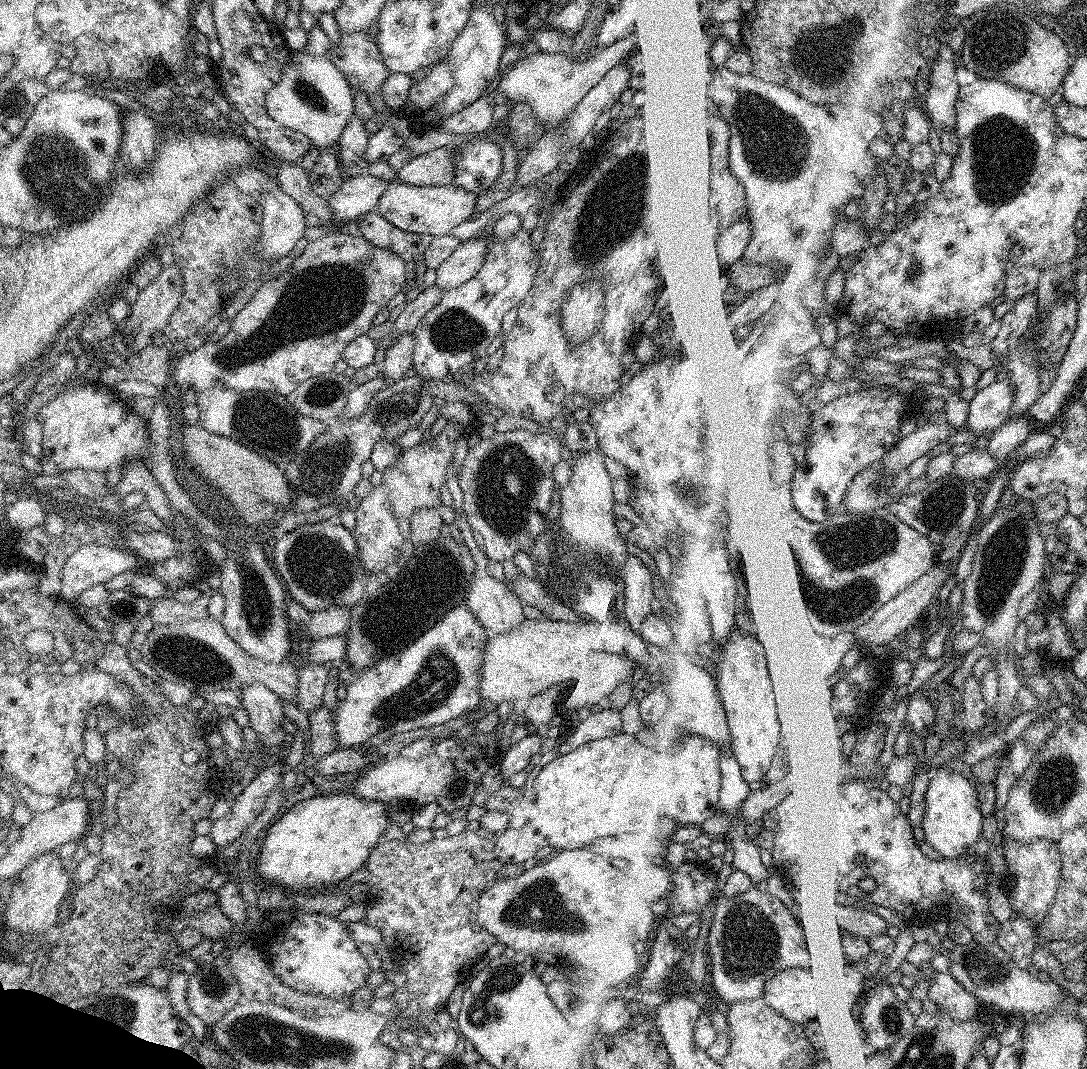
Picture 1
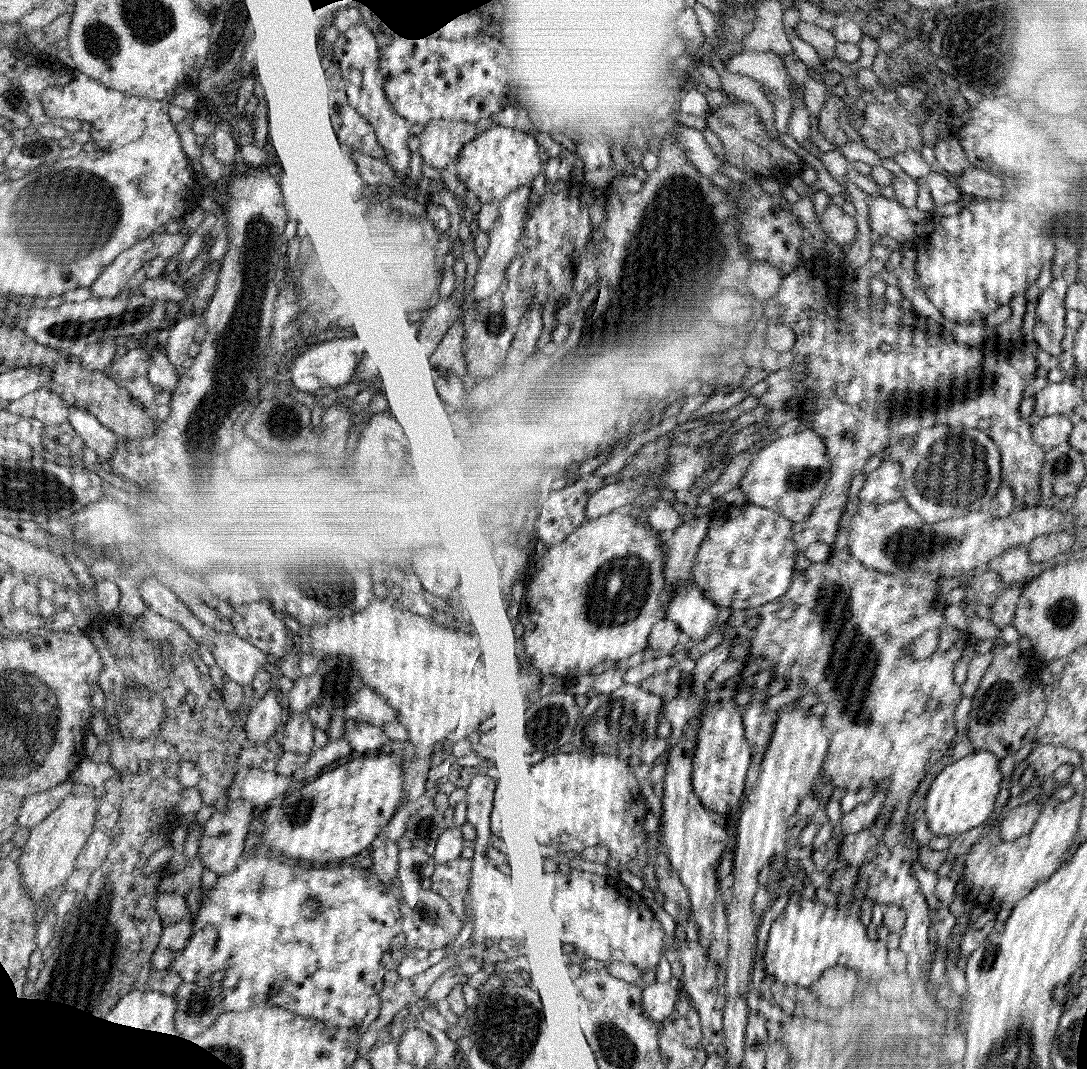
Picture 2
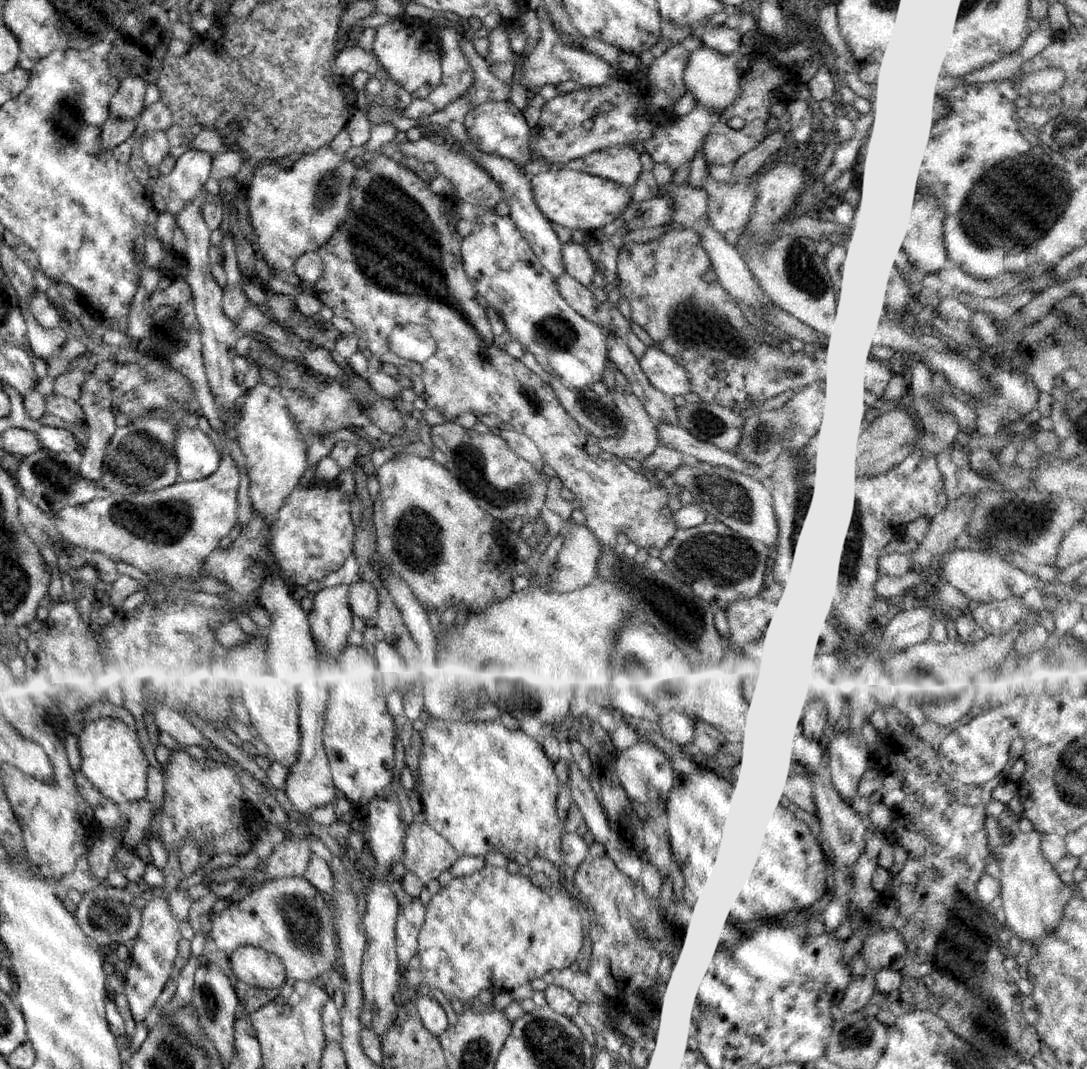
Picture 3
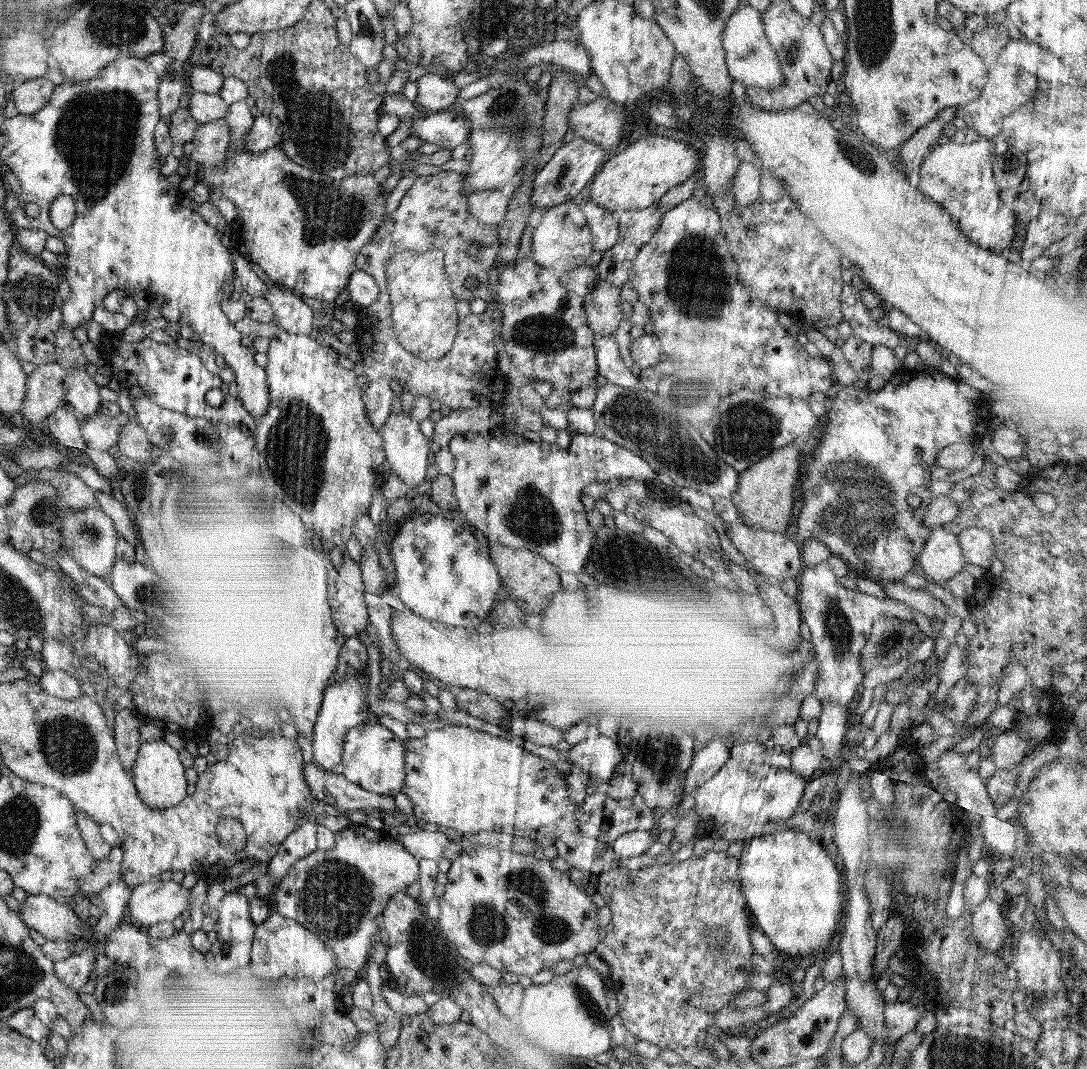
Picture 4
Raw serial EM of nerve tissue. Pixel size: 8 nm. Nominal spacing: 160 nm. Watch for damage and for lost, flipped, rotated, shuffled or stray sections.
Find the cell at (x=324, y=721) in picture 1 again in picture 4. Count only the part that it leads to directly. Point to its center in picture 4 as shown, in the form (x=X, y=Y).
(x=806, y=757)

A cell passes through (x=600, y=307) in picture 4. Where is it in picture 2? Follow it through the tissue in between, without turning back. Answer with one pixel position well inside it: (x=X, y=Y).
(x=383, y=445)

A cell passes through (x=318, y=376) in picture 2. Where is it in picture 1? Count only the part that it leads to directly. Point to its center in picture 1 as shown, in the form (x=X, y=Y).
(x=358, y=354)

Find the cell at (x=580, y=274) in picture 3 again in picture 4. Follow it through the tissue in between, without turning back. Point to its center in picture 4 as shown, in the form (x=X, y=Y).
(x=605, y=229)

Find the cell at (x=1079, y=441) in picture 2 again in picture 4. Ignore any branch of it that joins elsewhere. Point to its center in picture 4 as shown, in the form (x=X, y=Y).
(x=100, y=432)

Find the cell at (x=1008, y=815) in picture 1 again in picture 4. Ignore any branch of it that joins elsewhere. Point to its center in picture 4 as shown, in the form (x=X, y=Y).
(x=261, y=787)

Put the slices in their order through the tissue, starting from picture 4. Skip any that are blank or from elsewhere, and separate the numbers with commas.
4, 1, 3, 2

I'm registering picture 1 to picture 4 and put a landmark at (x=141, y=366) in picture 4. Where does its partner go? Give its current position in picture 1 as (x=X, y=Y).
(x=908, y=408)

